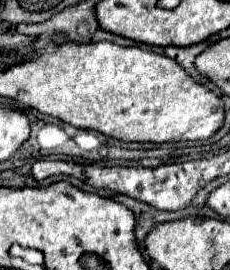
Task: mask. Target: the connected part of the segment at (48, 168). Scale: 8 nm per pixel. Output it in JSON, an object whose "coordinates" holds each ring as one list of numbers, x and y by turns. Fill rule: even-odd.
{"coordinates":[[40,159,40,161,36,161,32,165,32,175,38,181,46,179,50,175,62,175,62,173,66,173,66,175,78,173,78,167,70,169,70,163,64,163,64,161,44,161,44,159]]}

